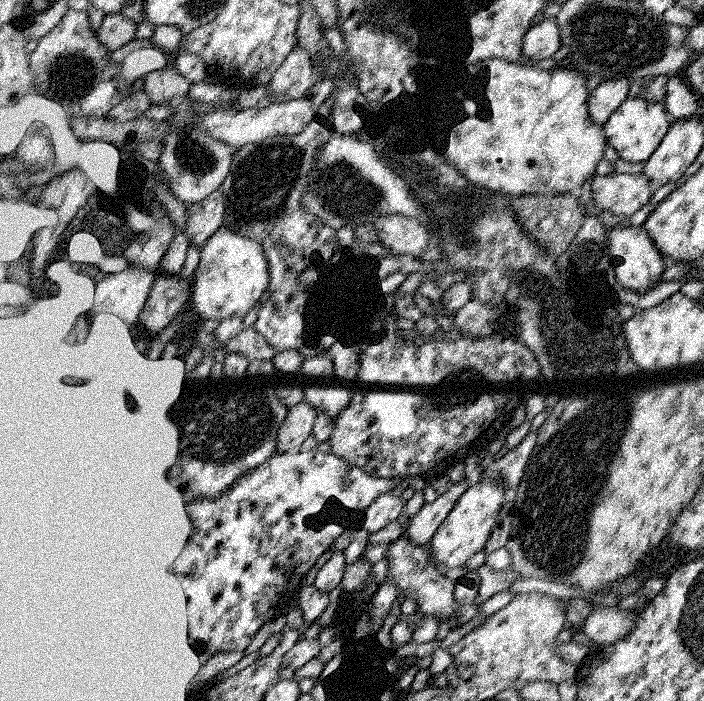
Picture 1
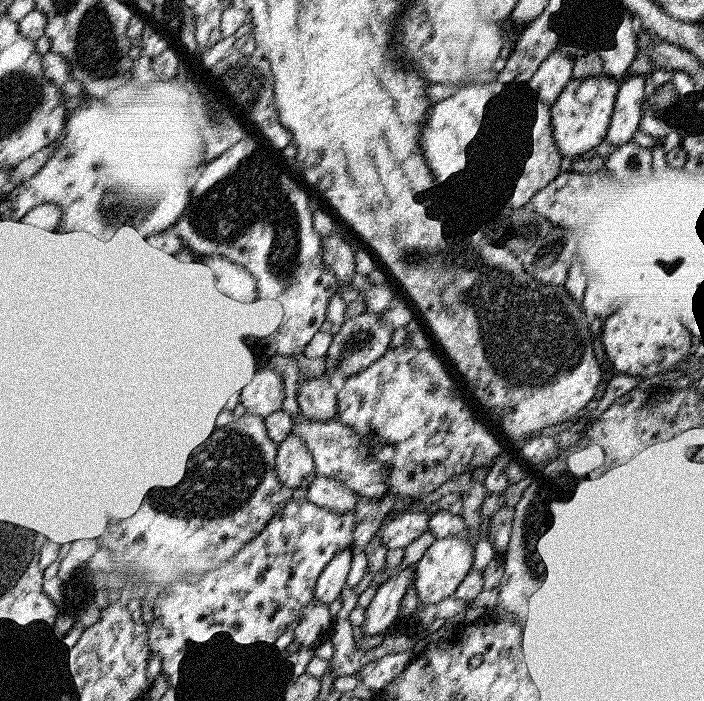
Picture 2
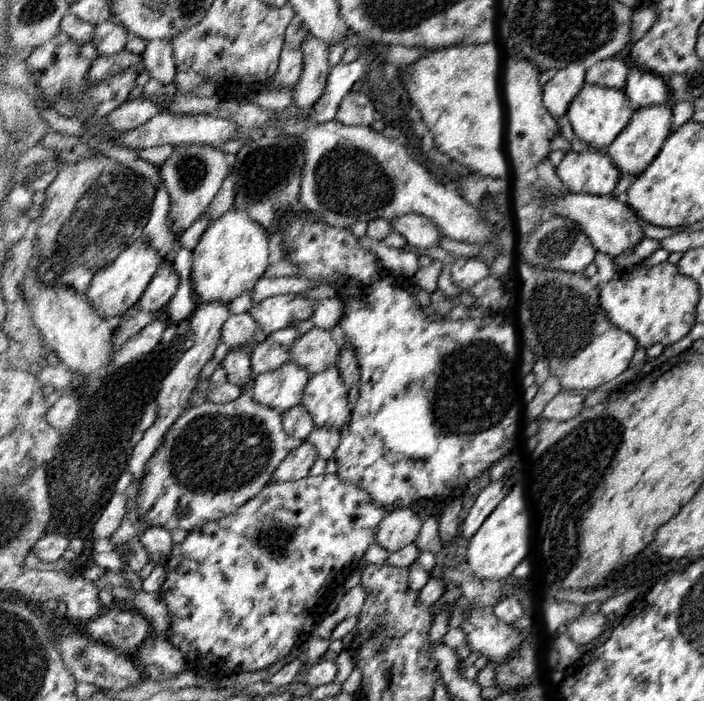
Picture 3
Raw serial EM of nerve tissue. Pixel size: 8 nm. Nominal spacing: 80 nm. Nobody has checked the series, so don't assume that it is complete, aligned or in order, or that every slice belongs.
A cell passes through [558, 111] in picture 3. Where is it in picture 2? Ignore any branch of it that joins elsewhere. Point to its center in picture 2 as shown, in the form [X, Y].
[555, 75]

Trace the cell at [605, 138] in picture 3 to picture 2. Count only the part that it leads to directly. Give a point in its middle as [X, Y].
[582, 118]

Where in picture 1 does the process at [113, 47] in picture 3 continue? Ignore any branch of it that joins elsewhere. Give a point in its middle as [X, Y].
[117, 31]

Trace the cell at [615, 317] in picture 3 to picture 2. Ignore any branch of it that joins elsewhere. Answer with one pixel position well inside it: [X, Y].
[645, 338]

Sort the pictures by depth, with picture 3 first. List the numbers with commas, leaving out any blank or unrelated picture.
3, 1, 2

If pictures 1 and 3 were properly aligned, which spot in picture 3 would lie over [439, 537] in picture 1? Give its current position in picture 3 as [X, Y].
[469, 553]

